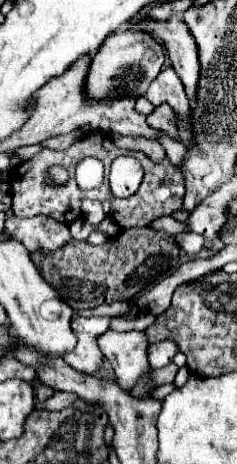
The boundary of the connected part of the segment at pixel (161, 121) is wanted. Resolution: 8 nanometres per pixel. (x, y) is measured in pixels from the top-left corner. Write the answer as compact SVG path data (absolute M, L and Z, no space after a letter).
M161 104L155 108L155 112L151 116L147 116L147 124L159 132L163 132L165 136L179 140L179 130L177 130L177 114L171 110L169 104Z

